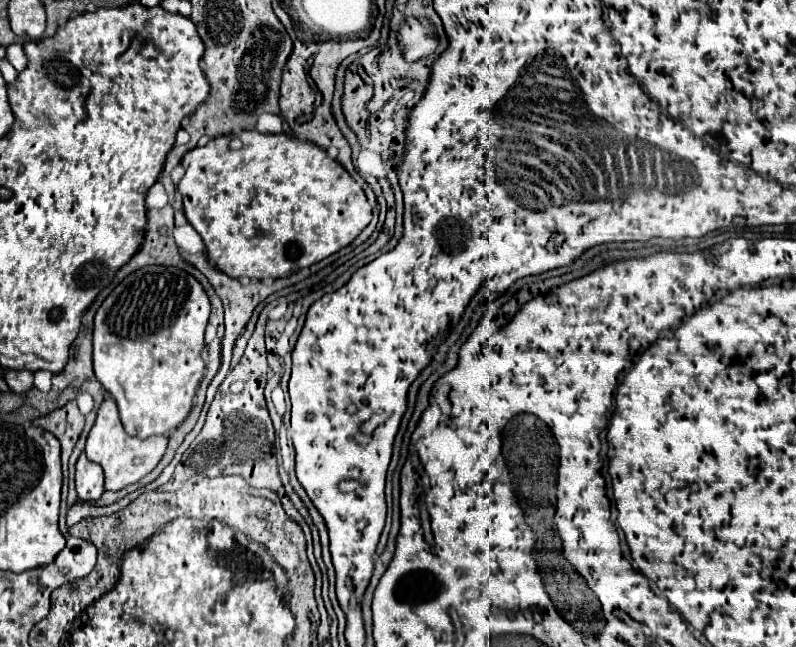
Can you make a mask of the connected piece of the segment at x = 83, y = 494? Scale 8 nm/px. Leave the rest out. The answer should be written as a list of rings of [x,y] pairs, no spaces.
[[[80,454],[76,462],[76,492],[84,502],[94,502],[104,492],[104,472],[100,464],[90,462],[86,454]]]

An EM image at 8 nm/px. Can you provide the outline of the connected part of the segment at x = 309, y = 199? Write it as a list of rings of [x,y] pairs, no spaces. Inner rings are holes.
[[[244,130],[244,132],[240,132],[240,133],[239,133],[239,134],[237,134],[237,135],[233,135],[233,136],[218,136],[218,138],[214,138],[214,140],[210,140],[210,142],[208,142],[208,144],[204,144],[204,146],[196,146],[196,148],[192,148],[192,150],[190,150],[190,152],[188,152],[188,154],[186,154],[186,156],[184,156],[184,158],[182,158],[182,166],[184,166],[184,170],[186,170],[186,174],[184,174],[184,178],[182,178],[182,180],[180,180],[180,184],[178,184],[178,192],[180,192],[180,194],[182,194],[182,200],[184,200],[184,214],[186,214],[186,218],[188,218],[188,222],[190,222],[190,224],[192,224],[192,226],[194,226],[194,230],[196,230],[196,232],[198,232],[198,234],[200,234],[200,236],[202,236],[202,240],[204,240],[204,244],[206,244],[206,250],[208,250],[208,260],[210,260],[210,262],[212,262],[212,264],[214,264],[214,266],[216,266],[216,268],[218,268],[218,270],[222,270],[222,272],[224,272],[224,274],[228,274],[228,276],[230,276],[230,278],[242,278],[242,276],[248,276],[248,278],[258,278],[258,280],[262,280],[262,278],[284,278],[284,276],[290,276],[290,274],[294,274],[294,272],[298,272],[298,270],[302,270],[302,268],[306,268],[306,266],[312,266],[312,264],[316,264],[316,262],[320,262],[320,260],[324,260],[324,258],[326,258],[326,256],[330,256],[330,254],[334,254],[334,252],[338,252],[338,250],[342,250],[342,248],[344,248],[344,246],[348,246],[348,244],[350,244],[350,242],[352,242],[352,240],[354,240],[354,238],[356,238],[356,236],[358,236],[358,234],[360,234],[360,232],[362,232],[362,230],[364,230],[364,228],[366,228],[366,226],[368,226],[368,224],[370,224],[370,220],[372,220],[372,208],[370,208],[370,204],[368,204],[368,200],[366,200],[366,196],[364,196],[364,190],[362,190],[362,188],[360,188],[360,184],[358,184],[358,182],[356,182],[356,180],[352,180],[352,176],[348,176],[348,172],[346,172],[346,170],[344,170],[344,168],[342,168],[342,166],[340,166],[340,164],[338,164],[338,162],[336,162],[336,160],[332,160],[332,158],[330,158],[330,156],[328,156],[328,154],[326,154],[326,150],[322,150],[322,148],[316,148],[316,146],[314,146],[314,144],[308,144],[308,142],[304,142],[304,140],[298,140],[298,138],[296,138],[296,136],[288,136],[288,134],[260,134],[260,132],[258,132],[258,130]],[[239,134],[240,134],[240,138],[239,138]],[[235,137],[237,137],[237,138],[239,138],[239,139],[240,139],[240,141],[241,141],[241,140],[242,140],[242,141],[241,141],[241,146],[240,146],[240,148],[239,148],[239,149],[231,149],[231,148],[230,148],[230,143],[229,143],[229,148],[228,148],[228,142],[230,142],[230,138],[231,138],[231,140],[232,140],[232,139],[233,139],[233,138],[235,138]],[[242,142],[244,142],[244,146],[243,146],[243,143],[242,143]]]

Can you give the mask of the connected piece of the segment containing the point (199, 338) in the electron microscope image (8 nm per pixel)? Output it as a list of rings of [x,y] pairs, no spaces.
[[[144,266],[136,272],[132,272],[130,276],[126,276],[112,292],[110,296],[102,302],[102,306],[96,312],[94,318],[94,372],[98,382],[112,394],[112,398],[118,404],[120,410],[120,420],[124,424],[124,430],[130,436],[136,438],[148,438],[154,434],[168,434],[170,430],[174,430],[178,424],[182,424],[182,420],[188,416],[192,402],[194,402],[194,394],[196,394],[196,386],[200,384],[202,376],[204,376],[204,330],[208,324],[208,316],[210,316],[210,300],[204,292],[204,288],[200,286],[200,282],[190,276],[188,272],[180,270],[180,268],[170,268],[170,266]]]

